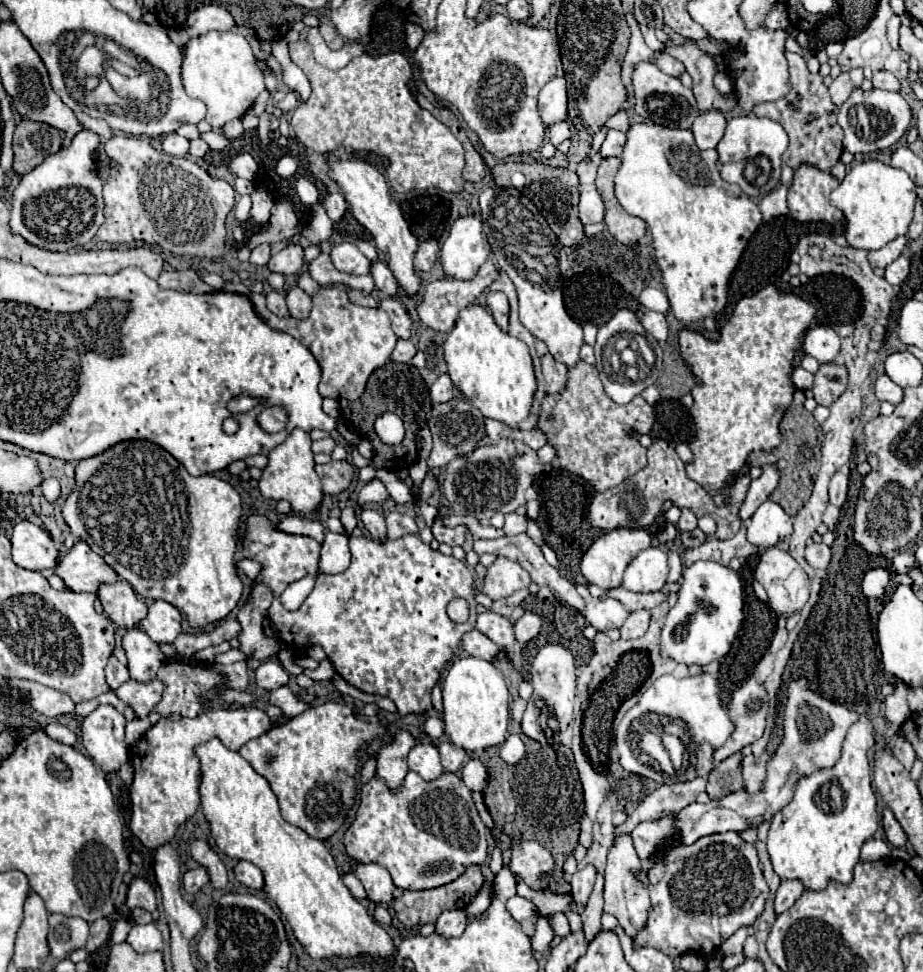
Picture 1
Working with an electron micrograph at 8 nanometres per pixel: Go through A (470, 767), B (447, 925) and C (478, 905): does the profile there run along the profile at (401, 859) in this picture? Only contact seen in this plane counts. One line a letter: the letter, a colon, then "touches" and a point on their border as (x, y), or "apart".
A: touches (465, 783)
B: apart
C: apart

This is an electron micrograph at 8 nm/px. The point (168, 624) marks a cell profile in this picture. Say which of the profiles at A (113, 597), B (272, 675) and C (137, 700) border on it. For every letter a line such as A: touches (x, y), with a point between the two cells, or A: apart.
A: touches (146, 614)
B: apart
C: apart

